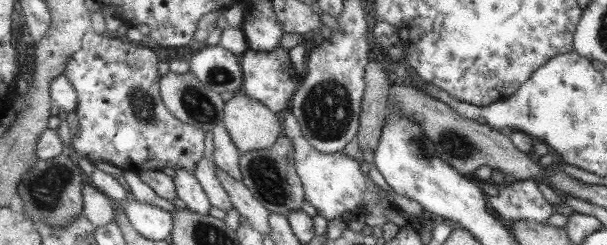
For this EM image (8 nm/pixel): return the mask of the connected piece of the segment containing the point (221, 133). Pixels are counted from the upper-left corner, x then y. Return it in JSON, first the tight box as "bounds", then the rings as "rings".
{"bounds":[213,124,241,181],"rings":[[[223,124],[213,130],[214,151],[213,158],[217,167],[231,175],[235,180],[241,181],[239,149],[235,146],[229,132]]]}

